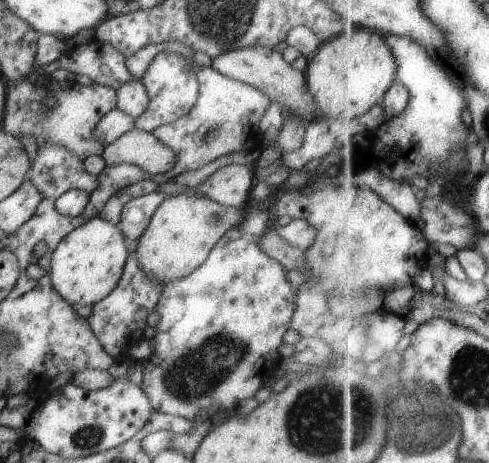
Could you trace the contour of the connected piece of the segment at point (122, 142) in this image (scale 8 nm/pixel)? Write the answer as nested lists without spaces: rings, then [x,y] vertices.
[[[136,128],[125,132],[122,136],[116,138],[114,142],[110,142],[101,155],[108,167],[126,162],[140,163],[147,172],[154,172],[155,174],[168,172],[176,164],[176,154],[166,144],[163,144],[151,132]]]

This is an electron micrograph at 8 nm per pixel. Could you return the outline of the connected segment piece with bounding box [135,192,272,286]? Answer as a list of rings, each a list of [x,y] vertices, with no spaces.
[[[182,192],[182,194],[175,194],[170,195],[156,210],[154,211],[154,214],[152,215],[152,218],[150,219],[148,228],[144,231],[144,234],[139,238],[137,241],[137,248],[136,251],[136,260],[138,260],[138,264],[140,264],[140,270],[144,270],[152,280],[156,280],[156,282],[162,282],[164,286],[166,286],[169,282],[174,282],[174,280],[178,280],[179,278],[184,278],[185,276],[188,276],[188,274],[192,274],[194,270],[197,268],[200,268],[204,262],[206,262],[206,259],[208,258],[208,255],[210,252],[212,252],[212,248],[216,246],[216,243],[230,230],[230,228],[239,227],[242,222],[244,222],[244,216],[246,216],[246,210],[245,207],[251,207],[251,205],[256,206],[263,206],[271,208],[272,203],[267,203],[266,201],[254,201],[252,204],[248,204],[247,206],[244,206],[243,208],[234,208],[227,206],[224,206],[223,204],[220,204],[219,202],[214,202],[214,200],[210,200],[210,198],[206,198],[206,196],[198,196],[198,194],[192,194],[192,192]]]

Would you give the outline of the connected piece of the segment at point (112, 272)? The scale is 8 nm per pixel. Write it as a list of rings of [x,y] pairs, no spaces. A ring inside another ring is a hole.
[[[100,216],[69,232],[52,252],[50,278],[54,290],[74,306],[93,305],[106,298],[124,272],[128,256],[124,240],[122,230]]]

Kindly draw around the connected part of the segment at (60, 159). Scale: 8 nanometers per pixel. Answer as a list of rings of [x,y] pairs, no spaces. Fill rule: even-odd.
[[[42,144],[37,150],[28,178],[40,190],[44,199],[55,200],[70,189],[94,192],[98,175],[88,174],[76,154],[64,150],[60,144]]]

